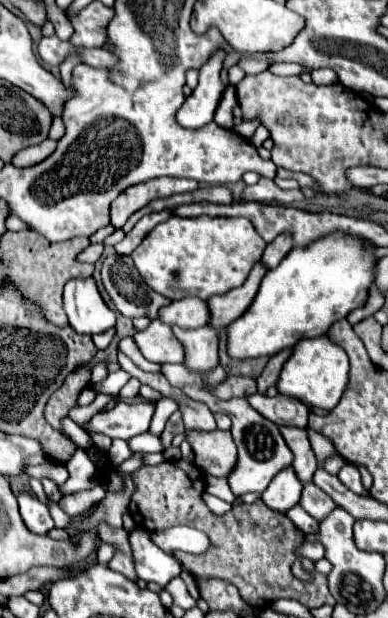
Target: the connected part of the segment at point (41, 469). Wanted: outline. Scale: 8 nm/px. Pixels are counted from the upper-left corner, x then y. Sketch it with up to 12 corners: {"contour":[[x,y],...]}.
{"contour":[[44,463],[28,467],[26,475],[50,479],[64,485],[68,471],[60,465]]}

